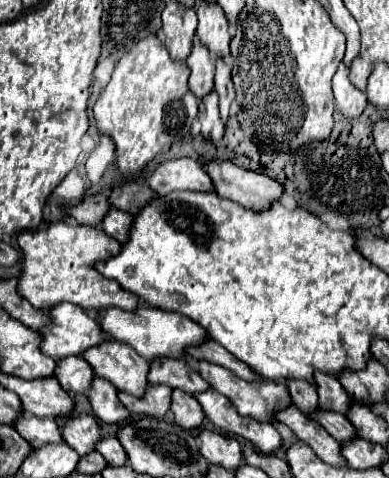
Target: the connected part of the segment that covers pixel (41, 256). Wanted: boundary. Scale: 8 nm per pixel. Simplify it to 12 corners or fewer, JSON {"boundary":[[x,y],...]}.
{"boundary":[[99,226],[21,232],[19,294],[35,308],[137,310],[95,270],[121,252]]}

